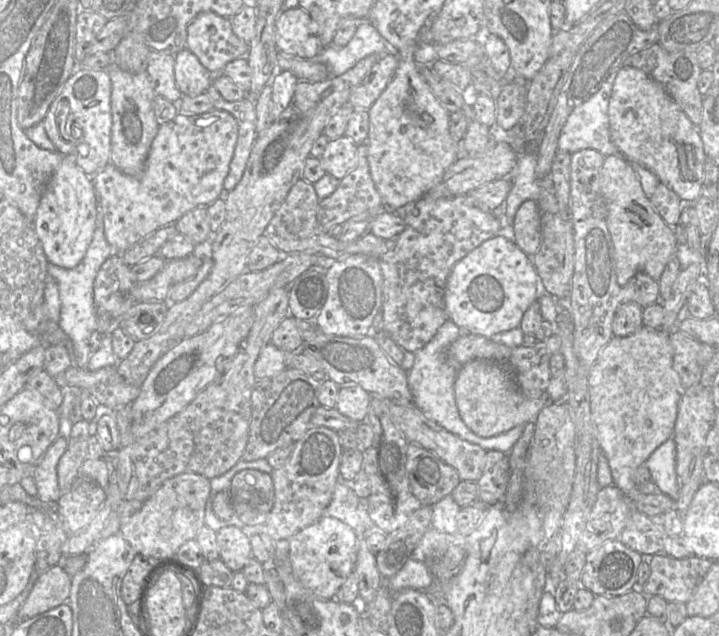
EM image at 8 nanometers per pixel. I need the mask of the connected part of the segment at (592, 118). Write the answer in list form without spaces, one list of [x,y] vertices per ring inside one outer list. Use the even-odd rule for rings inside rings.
[[[614,71],[596,94],[571,112],[560,133],[558,140],[559,151],[573,154],[583,149],[594,149],[603,156],[621,156],[610,139],[608,117],[609,101],[617,73],[618,71]]]

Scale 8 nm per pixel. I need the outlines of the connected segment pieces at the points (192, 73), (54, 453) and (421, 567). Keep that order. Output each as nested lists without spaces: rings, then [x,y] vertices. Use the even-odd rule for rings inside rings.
[[[186,47],[175,54],[174,77],[182,96],[195,97],[206,93],[212,84],[212,76]]]
[[[59,435],[41,457],[40,463],[35,467],[33,479],[37,488],[38,498],[42,501],[58,502],[61,497],[57,466],[67,446],[68,439]]]
[[[409,558],[394,576],[384,579],[384,585],[391,593],[398,593],[407,588],[430,590],[434,585],[430,564]]]

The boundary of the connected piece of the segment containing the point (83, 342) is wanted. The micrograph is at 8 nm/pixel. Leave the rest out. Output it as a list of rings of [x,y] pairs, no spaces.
[[[97,201],[96,226],[93,238],[88,246],[82,261],[73,269],[47,264],[47,274],[51,275],[58,284],[61,302],[58,325],[71,340],[72,365],[86,368],[91,355],[89,339],[92,332],[97,331],[103,335],[112,334],[119,327],[119,320],[115,319],[103,308],[96,306],[93,298],[93,286],[101,265],[114,253],[114,249],[106,240],[104,234],[103,213]]]

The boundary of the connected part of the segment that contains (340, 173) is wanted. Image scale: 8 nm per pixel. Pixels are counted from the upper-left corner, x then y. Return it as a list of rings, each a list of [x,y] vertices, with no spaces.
[[[346,135],[329,140],[320,161],[326,173],[341,180],[358,163],[358,145]]]

